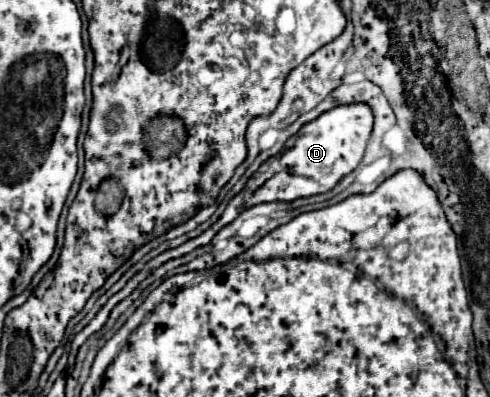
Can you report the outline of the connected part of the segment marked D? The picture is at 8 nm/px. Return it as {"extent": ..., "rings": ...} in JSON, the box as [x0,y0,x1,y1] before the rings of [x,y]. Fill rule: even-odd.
{"extent":[70,104,372,356],"rings":[[[346,104],[346,106],[336,106],[324,114],[320,114],[316,120],[304,124],[298,134],[290,136],[284,150],[278,152],[276,156],[268,158],[254,174],[252,178],[246,182],[244,190],[240,194],[236,194],[224,214],[220,216],[218,222],[214,222],[206,232],[202,232],[200,236],[184,242],[182,246],[178,248],[172,248],[172,250],[166,250],[162,254],[158,254],[156,258],[152,258],[148,264],[147,269],[143,269],[139,273],[136,273],[121,289],[118,294],[114,294],[100,310],[98,314],[90,320],[90,324],[84,326],[82,332],[76,334],[76,338],[72,340],[72,350],[70,350],[70,356],[76,356],[78,348],[84,344],[84,340],[88,336],[92,336],[94,332],[98,332],[104,322],[108,320],[108,314],[110,310],[122,301],[122,298],[129,296],[133,290],[146,279],[151,272],[149,270],[156,270],[160,264],[168,262],[170,258],[178,258],[178,256],[184,256],[188,252],[192,252],[194,248],[198,246],[204,246],[208,244],[216,234],[218,230],[222,230],[226,224],[230,224],[242,210],[250,208],[250,206],[256,206],[256,204],[262,204],[262,202],[292,202],[296,198],[304,198],[304,196],[312,196],[312,194],[324,194],[328,190],[332,190],[346,174],[350,174],[362,160],[364,156],[364,150],[366,150],[366,142],[368,142],[368,136],[372,132],[372,110],[366,106],[366,104]]]}

